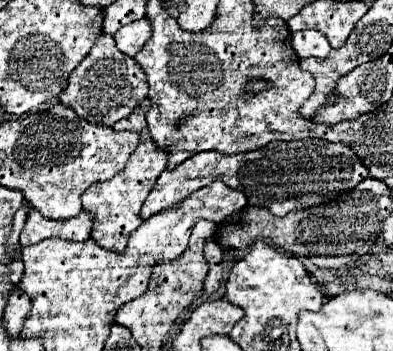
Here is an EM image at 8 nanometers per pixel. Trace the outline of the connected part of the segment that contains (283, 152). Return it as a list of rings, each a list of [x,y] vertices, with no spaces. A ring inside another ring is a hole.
[[[303,139],[291,143],[273,141],[265,145],[265,149],[227,157],[217,151],[203,151],[189,157],[189,161],[183,161],[173,171],[161,173],[153,191],[141,207],[141,219],[147,221],[159,211],[179,205],[181,201],[185,201],[185,197],[189,197],[201,187],[207,187],[213,181],[223,181],[227,187],[243,191],[249,199],[249,205],[261,205],[271,209],[275,215],[285,217],[287,213],[297,211],[301,207],[305,209],[331,201],[331,197],[339,197],[341,193],[353,189],[367,177],[367,167],[353,153],[353,149],[349,149],[349,145],[327,143],[321,139]]]

